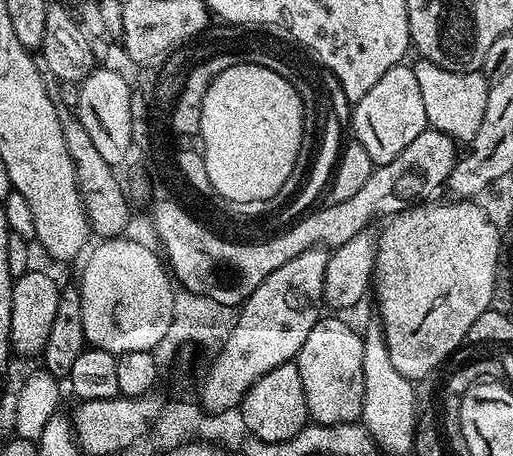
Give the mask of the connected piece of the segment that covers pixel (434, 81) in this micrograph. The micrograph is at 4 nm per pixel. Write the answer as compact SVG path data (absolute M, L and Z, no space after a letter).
M421 58L416 62L412 67L419 83L420 94L423 95L427 123L442 133L447 133L455 141L469 142L474 140L476 131L480 130L484 111L487 109L488 94L490 93L489 80L483 76L481 71L446 71Z

